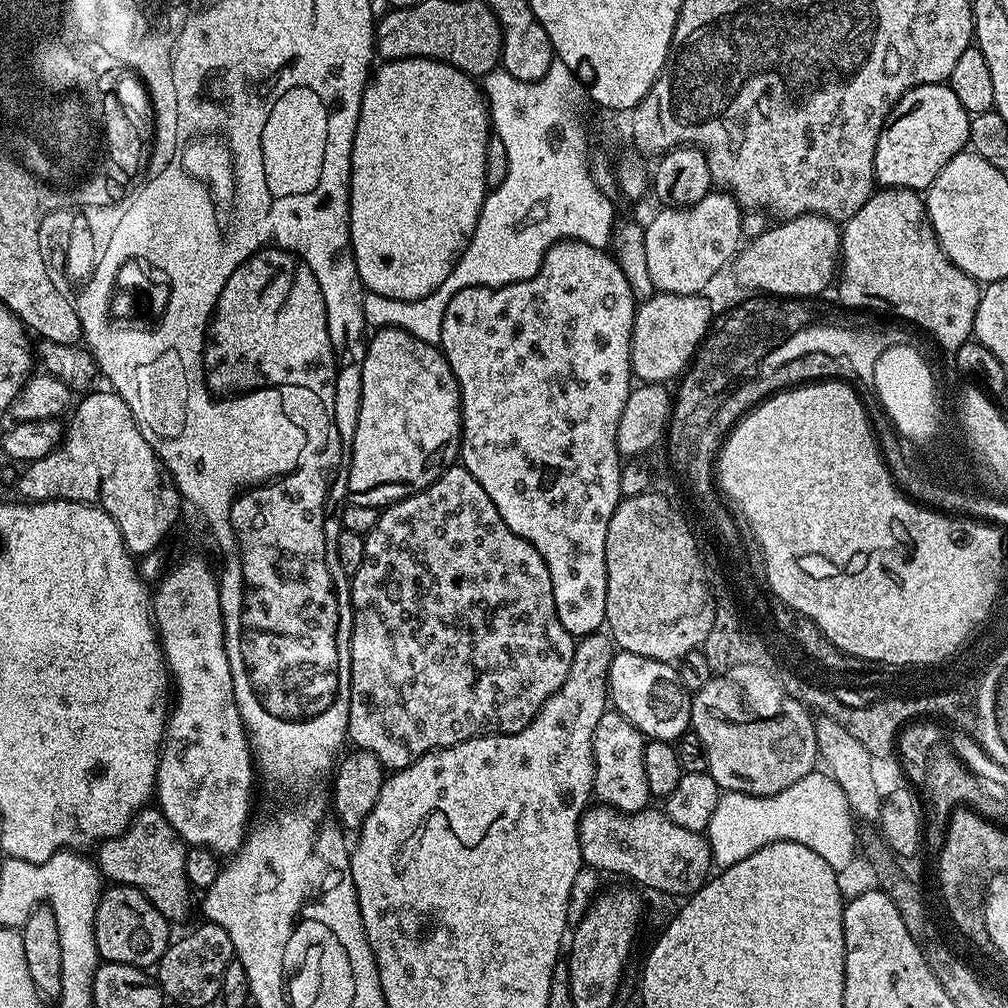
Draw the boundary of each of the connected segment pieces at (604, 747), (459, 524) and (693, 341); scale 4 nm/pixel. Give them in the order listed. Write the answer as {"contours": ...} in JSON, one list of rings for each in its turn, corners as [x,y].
{"contours":[[[[609,710],[602,714],[592,739],[594,758],[592,790],[595,799],[601,805],[625,813],[642,812],[649,807],[650,797],[646,786],[646,762],[644,761],[645,743],[646,737],[621,712]]],[[[462,466],[448,468],[429,488],[424,488],[421,492],[416,492],[404,500],[399,500],[397,504],[389,504],[387,508],[381,511],[374,530],[370,530],[368,535],[364,537],[362,566],[358,566],[358,570],[350,577],[350,587],[352,590],[352,637],[350,638],[350,714],[348,715],[347,739],[351,743],[353,740],[356,743],[353,745],[359,751],[374,754],[374,758],[378,758],[378,762],[383,764],[385,769],[399,770],[405,768],[428,752],[435,752],[438,748],[449,748],[458,742],[469,740],[475,736],[495,736],[497,734],[509,736],[515,732],[521,732],[540,713],[540,708],[544,703],[568,681],[577,641],[566,630],[566,626],[562,626],[562,622],[558,622],[558,610],[554,606],[554,586],[550,582],[550,570],[546,566],[542,554],[538,554],[538,550],[534,550],[534,546],[530,546],[530,542],[526,542],[521,536],[514,534],[514,530],[510,530],[510,526],[506,526],[506,522],[502,522],[502,514],[498,514],[494,502],[490,502],[490,494],[486,494],[486,490],[482,490],[482,486],[478,486],[478,482]]],[[[657,291],[636,310],[632,327],[632,374],[646,384],[675,381],[691,365],[702,338],[714,319],[707,295],[679,296],[673,292]]]]}

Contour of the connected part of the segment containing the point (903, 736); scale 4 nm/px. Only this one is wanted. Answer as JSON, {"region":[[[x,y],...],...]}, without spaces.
{"region":[[[909,725],[900,730],[898,737],[898,756],[900,752],[900,764],[908,775],[907,783],[915,788],[924,802],[926,813],[926,827],[924,839],[927,847],[939,850],[944,845],[944,832],[948,829],[948,819],[956,811],[958,806],[964,806],[968,801],[968,777],[969,767],[961,769],[952,756],[946,752],[938,742],[930,747],[920,746],[926,740],[926,733],[917,725]]]}

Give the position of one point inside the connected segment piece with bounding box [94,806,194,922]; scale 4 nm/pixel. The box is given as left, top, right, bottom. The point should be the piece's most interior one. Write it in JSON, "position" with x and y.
{"position":[150,856]}

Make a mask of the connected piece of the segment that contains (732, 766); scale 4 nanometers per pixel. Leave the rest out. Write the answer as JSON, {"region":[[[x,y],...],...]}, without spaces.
{"region":[[[739,668],[721,676],[713,675],[706,686],[694,693],[690,728],[698,734],[698,738],[702,738],[708,759],[707,772],[724,792],[769,796],[798,782],[798,778],[806,778],[806,774],[817,767],[814,720],[808,715],[809,709],[788,693],[780,692],[780,688],[772,685],[772,680],[765,672],[756,671],[756,668]]]}

